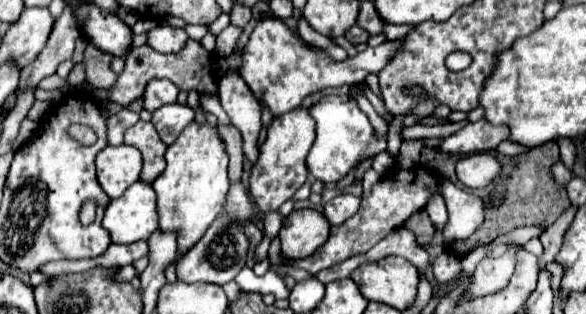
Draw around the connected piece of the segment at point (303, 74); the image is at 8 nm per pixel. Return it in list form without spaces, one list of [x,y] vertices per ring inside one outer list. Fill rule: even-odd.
[[[264,19],[256,23],[250,41],[244,47],[242,67],[238,69],[238,73],[246,81],[254,97],[262,101],[272,115],[282,115],[290,109],[300,107],[302,101],[312,93],[328,87],[354,85],[356,81],[364,81],[368,73],[378,73],[398,51],[398,47],[398,41],[388,41],[374,49],[368,47],[366,51],[346,61],[334,61],[324,49],[310,45],[302,37],[298,37],[298,33],[292,31],[282,19]]]

